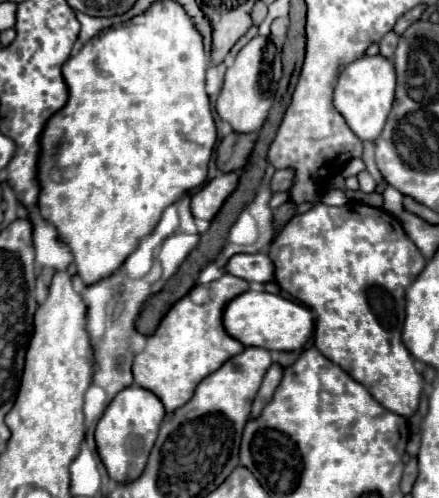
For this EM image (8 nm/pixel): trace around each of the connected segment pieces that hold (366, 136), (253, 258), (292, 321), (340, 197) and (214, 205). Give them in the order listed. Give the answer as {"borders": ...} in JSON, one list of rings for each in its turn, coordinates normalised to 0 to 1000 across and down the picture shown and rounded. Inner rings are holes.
{"borders":[[[[854,108],[854,112],[822,112],[809,124],[800,124],[772,153],[772,165],[763,173],[763,217],[777,225],[777,233],[790,241],[795,257],[822,277],[822,281],[854,281],[868,269],[868,257],[877,253],[877,241],[891,225],[895,201],[900,201],[900,133],[886,116]]],[[[535,510],[522,518],[513,542],[563,566],[604,570],[622,562],[622,526],[608,510]]],[[[567,582],[531,598],[508,631],[508,655],[522,675],[544,683],[554,695],[590,695],[604,703],[686,703],[713,667],[713,631],[699,614],[649,602],[631,590],[599,582]]],[[[759,378],[740,388],[740,394],[731,394],[731,408],[749,414],[781,414],[793,408],[793,398],[779,382]],[[759,392],[759,396],[756,396]]],[[[517,345],[517,349],[503,349],[494,357],[476,361],[435,398],[440,434],[462,438],[462,442],[481,442],[499,426],[499,418],[513,406],[513,398],[535,382],[540,365],[544,365],[544,353],[535,345]]]]}

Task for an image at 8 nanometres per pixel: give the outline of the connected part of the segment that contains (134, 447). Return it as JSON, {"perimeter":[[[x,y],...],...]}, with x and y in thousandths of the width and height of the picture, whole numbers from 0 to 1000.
{"perimeter":[[[303,771],[267,787],[267,795],[248,807],[216,863],[221,904],[248,948],[248,960],[276,968],[276,964],[303,964],[303,956],[321,952],[321,940],[330,940],[330,924],[353,892],[358,859],[371,835],[376,815],[344,783]]]}

